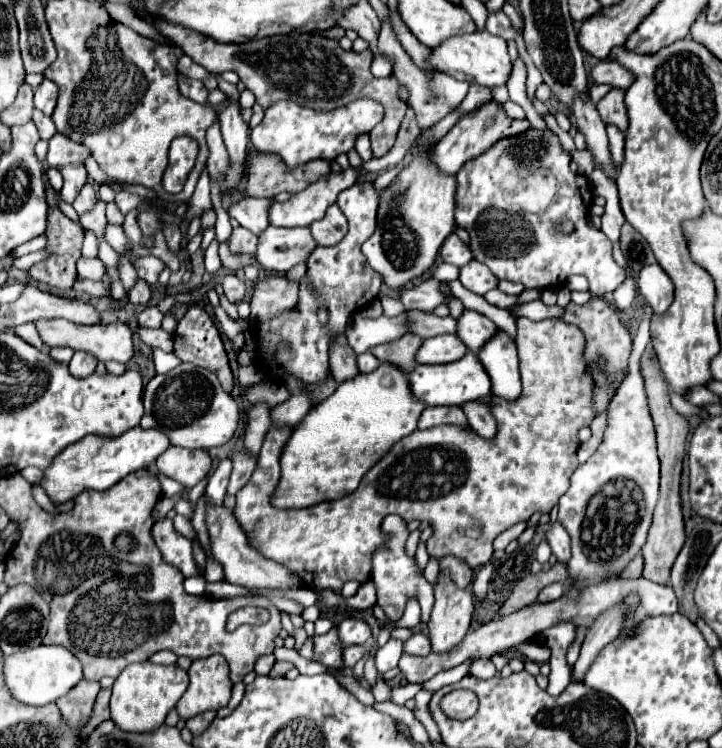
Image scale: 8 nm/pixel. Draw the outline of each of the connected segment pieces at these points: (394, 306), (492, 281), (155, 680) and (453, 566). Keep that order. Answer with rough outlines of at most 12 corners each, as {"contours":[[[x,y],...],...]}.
{"contours":[[[381,296],[383,314],[397,316],[403,312],[401,302]],[[477,260],[461,268],[459,280],[481,296],[497,288],[499,278]],[[129,664],[113,684],[111,720],[157,730],[187,690],[177,664]],[[445,556],[440,570],[451,570],[461,588],[473,580],[473,568],[457,556]]]}

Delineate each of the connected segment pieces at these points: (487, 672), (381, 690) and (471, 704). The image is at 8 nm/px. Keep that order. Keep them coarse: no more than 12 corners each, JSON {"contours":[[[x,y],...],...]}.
{"contours":[[[475,660],[469,674],[475,678],[493,678],[497,670],[491,660]],[[383,678],[373,684],[373,696],[377,702],[389,700],[391,688]],[[456,689],[442,698],[441,708],[451,718],[477,712],[477,696]]]}

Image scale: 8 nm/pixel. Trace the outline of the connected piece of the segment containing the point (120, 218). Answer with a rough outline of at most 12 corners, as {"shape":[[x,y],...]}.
{"shape":[[114,202],[106,205],[106,218],[111,224],[122,225],[124,215]]}

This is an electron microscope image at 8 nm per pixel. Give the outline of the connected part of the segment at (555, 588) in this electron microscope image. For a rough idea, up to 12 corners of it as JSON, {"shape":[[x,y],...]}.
{"shape":[[551,584],[541,590],[537,600],[551,602],[561,598],[565,584]]}

